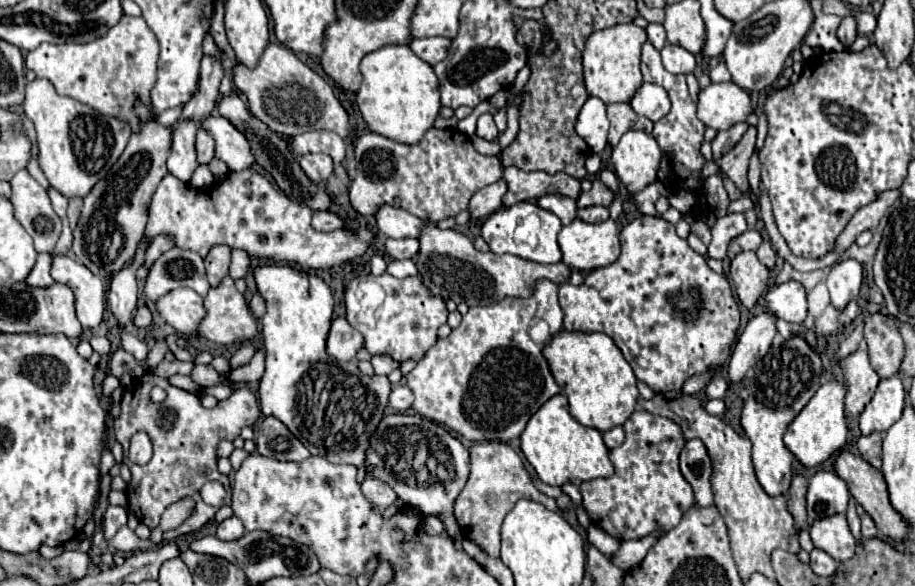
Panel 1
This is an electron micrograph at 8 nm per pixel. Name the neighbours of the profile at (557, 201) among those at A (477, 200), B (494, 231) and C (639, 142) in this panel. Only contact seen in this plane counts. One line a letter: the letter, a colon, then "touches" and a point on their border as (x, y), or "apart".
A: apart
B: touches (549, 211)
C: apart

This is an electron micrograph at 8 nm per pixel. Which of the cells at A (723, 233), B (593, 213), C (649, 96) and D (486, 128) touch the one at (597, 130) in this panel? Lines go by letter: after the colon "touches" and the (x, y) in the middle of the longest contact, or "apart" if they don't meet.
A: apart
B: apart
C: apart
D: apart

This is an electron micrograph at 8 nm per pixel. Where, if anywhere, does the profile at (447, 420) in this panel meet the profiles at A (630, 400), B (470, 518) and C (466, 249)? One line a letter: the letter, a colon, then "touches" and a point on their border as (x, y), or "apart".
A: touches (550, 369)
B: touches (488, 441)
C: touches (517, 297)

